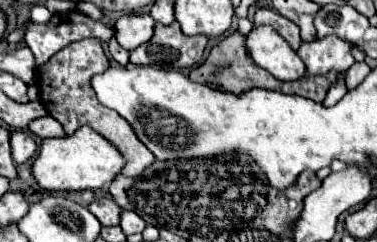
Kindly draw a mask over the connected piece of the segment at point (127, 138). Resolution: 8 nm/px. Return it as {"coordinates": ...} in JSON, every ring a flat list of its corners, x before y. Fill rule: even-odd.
{"coordinates":[[95,38,71,42,59,54,55,54,39,72,37,84,39,84,39,92,41,92,41,102,45,104,49,114,63,124,65,134,73,134,81,126,91,126,101,136,109,138,109,142,113,142,125,154,127,164,125,164,123,174,135,176,135,174,141,174,141,170,145,170,145,166,153,164,155,158,145,148,145,144,133,134,133,128,115,110,105,108,97,100,97,96,91,88,91,78,93,78,93,74,99,74,107,68,109,68,109,62,107,62,107,56,101,48,101,42,97,42]]}

